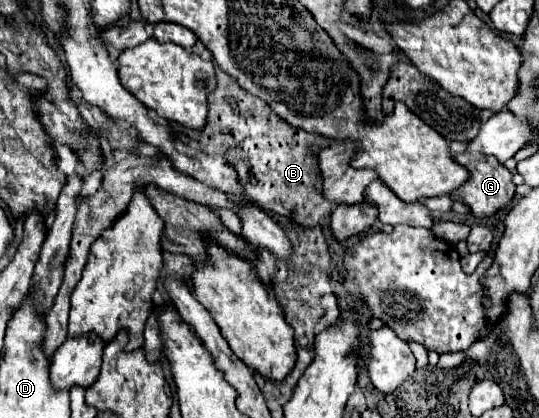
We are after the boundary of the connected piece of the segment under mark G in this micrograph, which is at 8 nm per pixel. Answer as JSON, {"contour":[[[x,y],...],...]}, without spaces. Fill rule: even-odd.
{"contour":[[[469,152],[455,154],[455,160],[457,160],[461,166],[465,166],[471,176],[469,176],[469,180],[467,180],[461,188],[453,190],[451,196],[453,196],[455,200],[459,200],[459,202],[469,204],[469,206],[471,206],[471,212],[473,212],[475,216],[479,216],[479,218],[491,216],[491,214],[495,214],[499,208],[507,206],[507,204],[513,200],[513,196],[515,196],[515,184],[511,182],[511,180],[513,180],[513,174],[511,174],[511,170],[507,170],[499,160],[495,160],[493,156],[473,156],[473,154],[469,154]]]}

